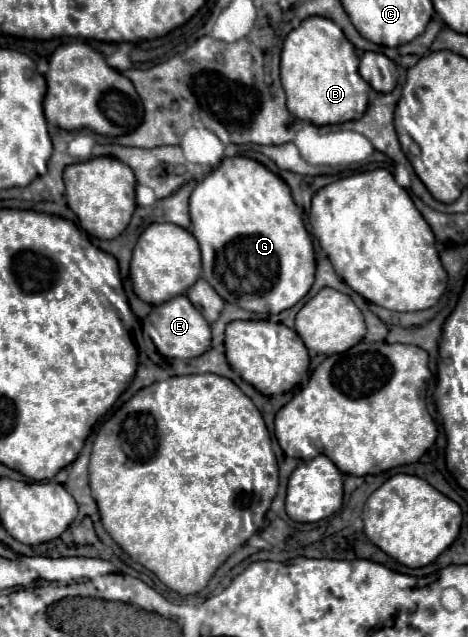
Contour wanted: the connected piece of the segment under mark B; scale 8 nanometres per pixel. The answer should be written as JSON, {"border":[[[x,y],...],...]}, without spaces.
{"border":[[[307,17],[297,29],[293,29],[283,45],[281,53],[281,83],[287,95],[287,109],[303,121],[313,125],[335,125],[351,119],[361,119],[369,101],[369,83],[359,75],[359,57],[355,47],[347,41],[339,25],[327,17]]]}

